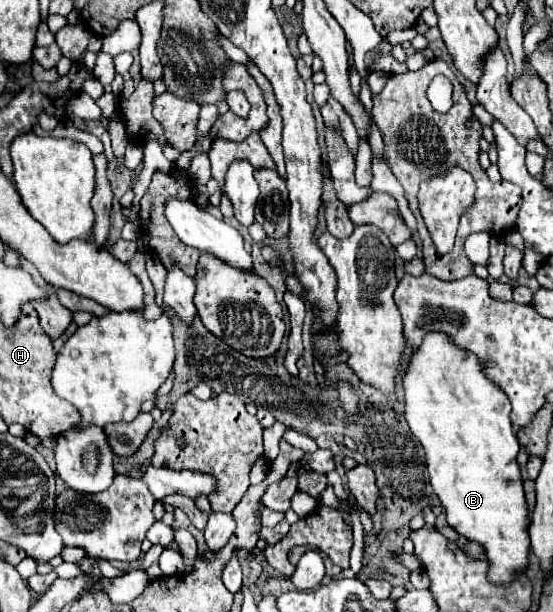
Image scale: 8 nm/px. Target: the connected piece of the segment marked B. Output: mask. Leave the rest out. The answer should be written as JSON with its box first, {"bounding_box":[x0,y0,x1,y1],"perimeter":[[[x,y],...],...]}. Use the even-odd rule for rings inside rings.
{"bounding_box":[403,332,529,584],"perimeter":[[[429,332],[421,346],[411,354],[403,376],[405,388],[405,420],[413,438],[423,446],[433,492],[439,496],[447,522],[465,538],[477,540],[485,546],[489,568],[489,580],[495,584],[511,582],[517,572],[527,566],[529,550],[529,512],[523,494],[521,472],[517,466],[519,442],[513,434],[509,412],[511,402],[503,390],[485,374],[487,366],[467,350],[461,350],[447,334]]]}

